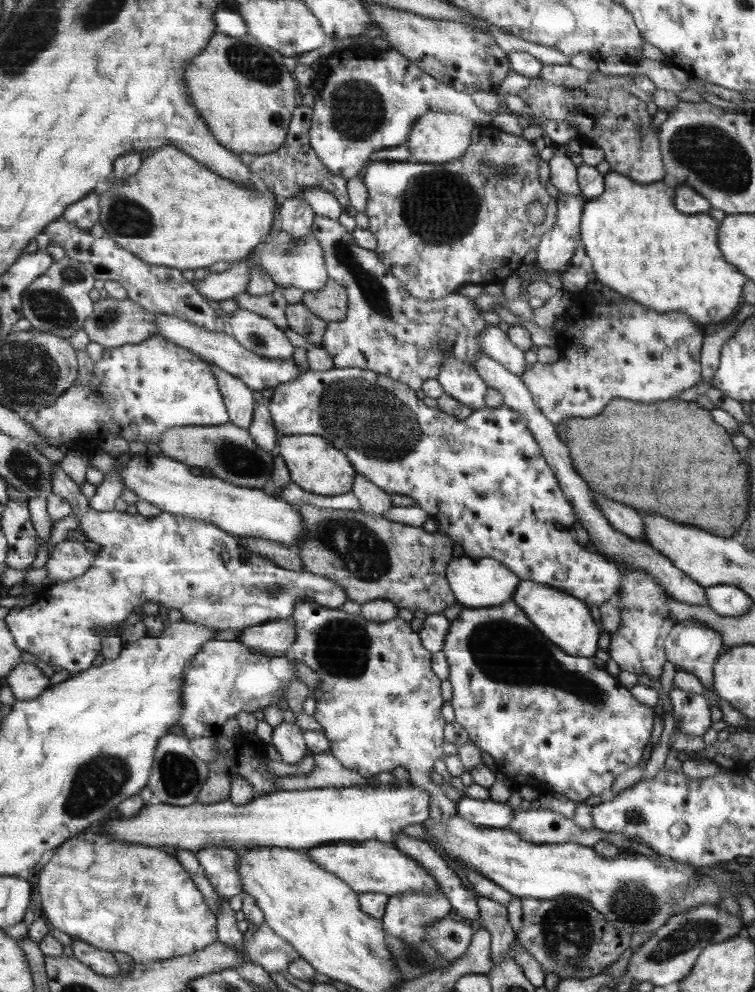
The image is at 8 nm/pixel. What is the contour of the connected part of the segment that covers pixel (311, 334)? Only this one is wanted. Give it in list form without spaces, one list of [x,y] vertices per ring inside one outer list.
[[[292,304],[286,308],[288,326],[313,345],[321,346],[327,332],[327,321],[320,319],[306,305]]]

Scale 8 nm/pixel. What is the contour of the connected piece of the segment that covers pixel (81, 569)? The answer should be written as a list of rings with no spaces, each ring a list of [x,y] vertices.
[[[66,538],[53,548],[46,564],[50,569],[49,577],[52,582],[61,584],[79,579],[92,568],[95,558],[96,554],[88,550],[86,543]]]

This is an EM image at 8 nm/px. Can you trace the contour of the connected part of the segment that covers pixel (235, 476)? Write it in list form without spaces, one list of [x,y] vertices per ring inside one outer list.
[[[230,422],[220,426],[169,428],[163,432],[159,445],[165,457],[191,465],[197,472],[203,468],[210,468],[212,474],[220,480],[272,493],[270,478],[274,472],[274,456],[255,444],[248,429]]]

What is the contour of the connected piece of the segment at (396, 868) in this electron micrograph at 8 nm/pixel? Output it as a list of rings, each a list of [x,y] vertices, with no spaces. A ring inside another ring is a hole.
[[[379,840],[359,842],[334,842],[314,848],[303,850],[312,857],[316,864],[335,873],[340,879],[347,881],[359,894],[382,893],[394,896],[406,892],[439,892],[440,885],[436,877],[427,871],[419,861],[409,857],[407,853],[400,852],[392,843]]]

